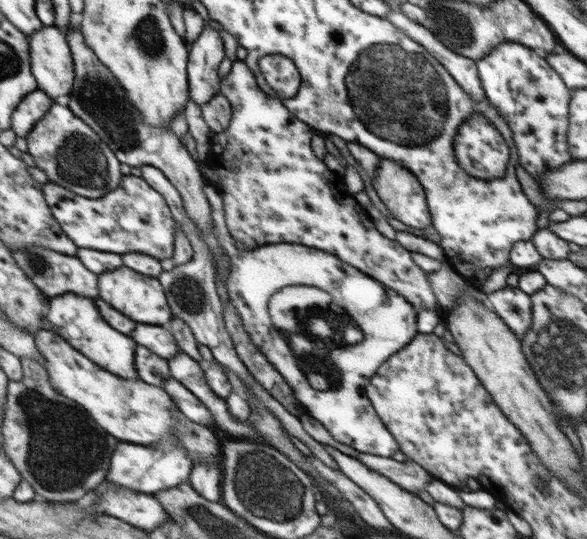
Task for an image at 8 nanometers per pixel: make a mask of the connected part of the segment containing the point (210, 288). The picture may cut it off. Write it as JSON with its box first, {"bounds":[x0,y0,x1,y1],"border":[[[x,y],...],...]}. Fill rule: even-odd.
{"bounds":[140,165,340,472],"border":[[[143,165],[140,166],[140,168],[141,178],[144,178],[146,183],[152,186],[166,200],[175,222],[179,223],[180,227],[185,231],[186,237],[191,241],[192,249],[194,250],[190,262],[185,262],[185,264],[181,264],[181,266],[175,266],[170,273],[162,271],[157,277],[164,288],[170,309],[172,312],[175,312],[175,315],[183,320],[185,324],[191,327],[192,333],[199,344],[207,346],[221,366],[225,365],[233,370],[242,380],[243,384],[251,389],[255,396],[262,400],[262,403],[283,423],[283,426],[288,430],[291,436],[295,436],[295,438],[299,438],[299,440],[303,441],[310,448],[311,452],[313,452],[317,458],[321,459],[331,470],[340,472],[336,460],[326,451],[326,448],[321,443],[315,441],[315,439],[303,429],[299,417],[291,414],[276,398],[273,398],[273,396],[254,379],[254,376],[248,371],[244,362],[238,357],[224,323],[223,306],[219,300],[219,295],[217,295],[217,286],[215,285],[214,276],[216,275],[216,271],[214,261],[208,246],[204,243],[202,236],[186,213],[182,196],[175,186],[171,184],[171,181],[156,166]]]}

